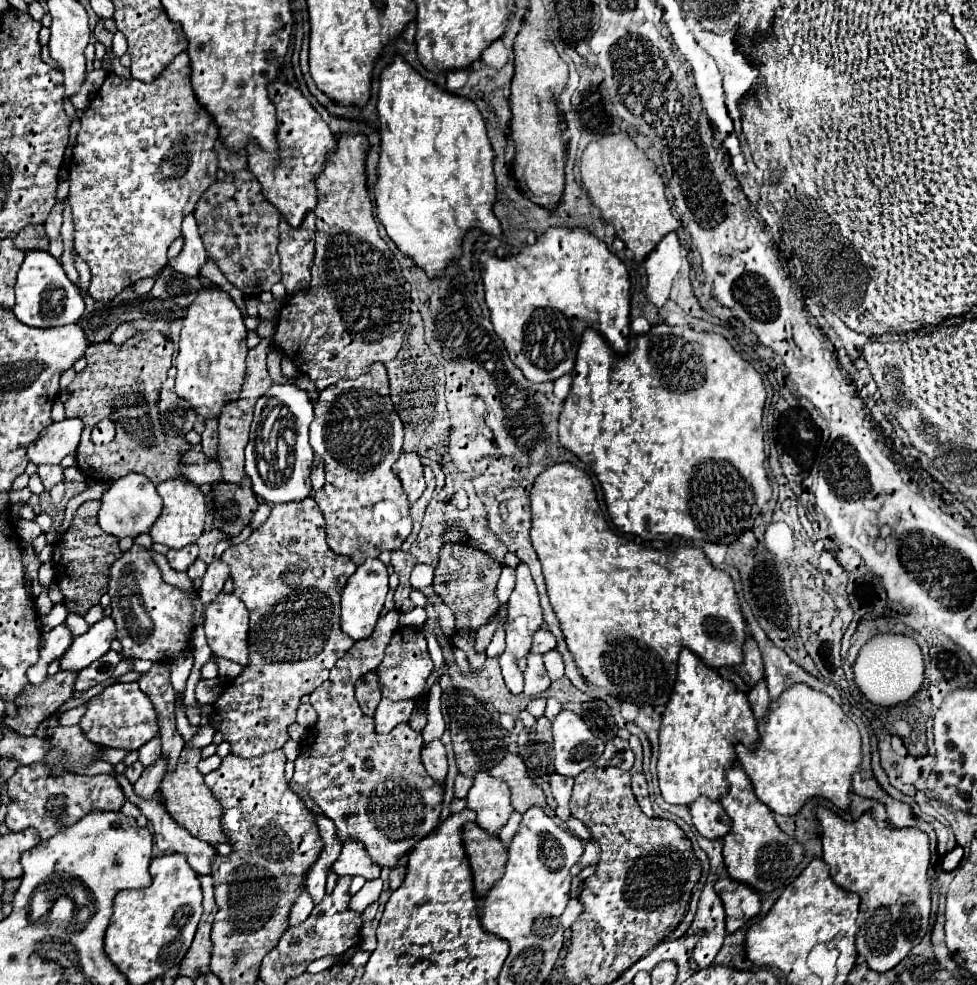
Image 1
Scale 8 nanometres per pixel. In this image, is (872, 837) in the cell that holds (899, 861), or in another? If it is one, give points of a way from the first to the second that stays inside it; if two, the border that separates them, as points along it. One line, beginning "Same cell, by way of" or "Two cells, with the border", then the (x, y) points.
Same cell, by way of (889, 845)

